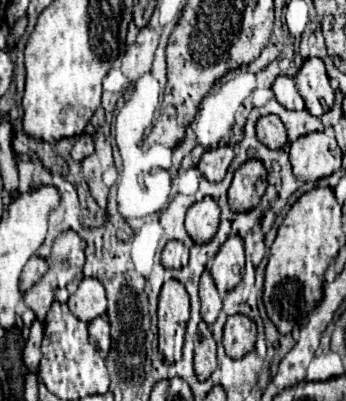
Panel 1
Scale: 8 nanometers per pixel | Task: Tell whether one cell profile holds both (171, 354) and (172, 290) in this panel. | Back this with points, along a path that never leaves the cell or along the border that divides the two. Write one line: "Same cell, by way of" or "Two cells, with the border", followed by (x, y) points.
Same cell, by way of (170, 321)

